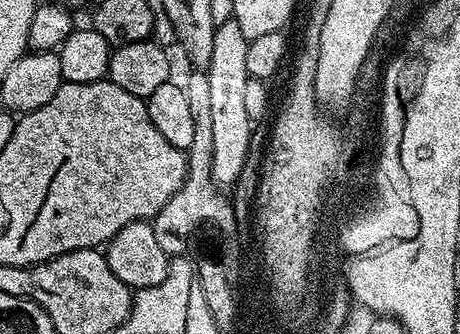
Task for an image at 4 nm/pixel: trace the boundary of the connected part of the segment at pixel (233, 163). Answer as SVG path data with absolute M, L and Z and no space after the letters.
M234 20L220 21L213 36L213 53L209 56L206 76L211 93L211 119L213 119L213 164L211 175L216 187L234 187L237 176L241 176L241 168L245 164L245 156L253 145L251 130L253 124L249 120L249 112L245 112L245 84L251 74L245 66L249 52L249 39Z

